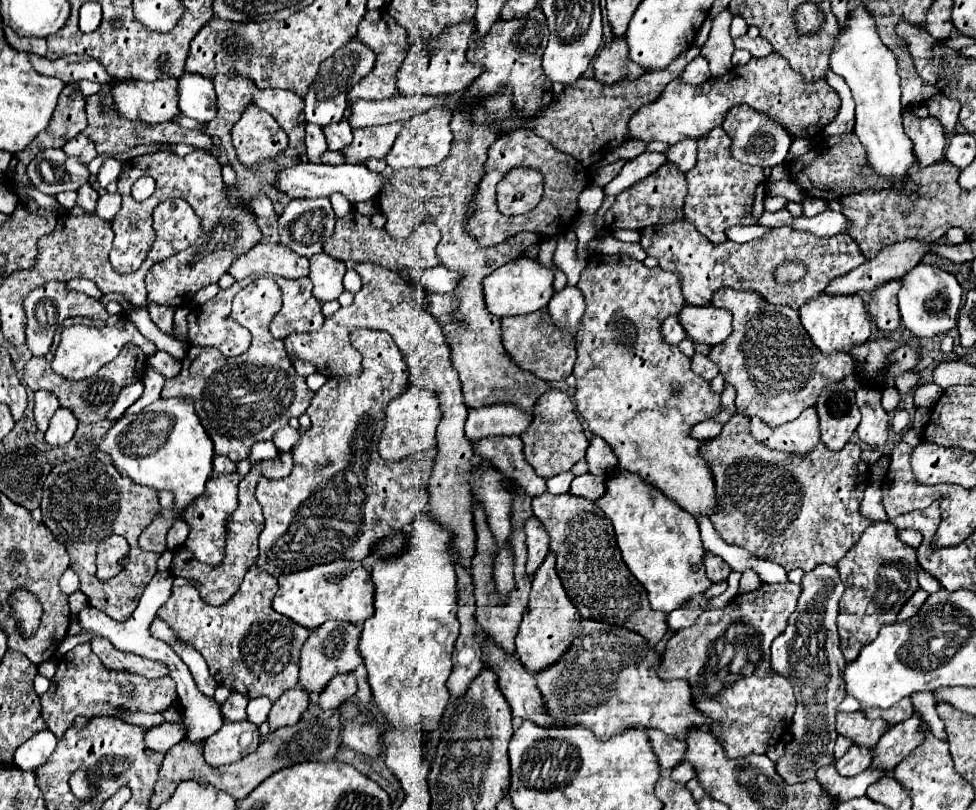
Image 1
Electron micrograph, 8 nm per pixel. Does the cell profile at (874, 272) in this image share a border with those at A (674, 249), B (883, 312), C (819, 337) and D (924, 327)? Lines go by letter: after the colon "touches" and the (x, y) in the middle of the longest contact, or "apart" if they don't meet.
A: touches (844, 274)
B: touches (885, 282)
C: touches (840, 294)
D: touches (909, 269)

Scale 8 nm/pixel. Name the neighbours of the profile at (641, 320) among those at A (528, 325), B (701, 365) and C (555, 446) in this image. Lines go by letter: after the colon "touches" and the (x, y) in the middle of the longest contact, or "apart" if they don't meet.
A: touches (576, 354)
B: touches (696, 372)
C: touches (576, 410)

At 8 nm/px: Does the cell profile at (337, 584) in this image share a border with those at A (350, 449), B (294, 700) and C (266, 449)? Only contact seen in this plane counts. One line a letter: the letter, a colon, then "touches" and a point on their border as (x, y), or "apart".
A: touches (319, 564)
B: apart
C: apart

